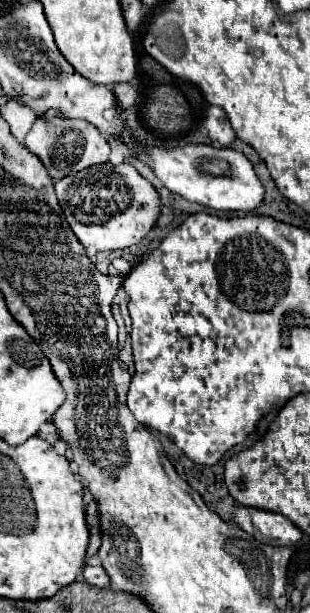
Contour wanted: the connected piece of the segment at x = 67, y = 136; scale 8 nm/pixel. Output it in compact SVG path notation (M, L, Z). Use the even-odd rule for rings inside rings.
M56 112L38 116L34 126L26 134L24 144L32 154L36 154L42 160L42 164L46 166L48 174L54 180L60 180L68 176L70 172L80 172L94 164L106 164L110 154L110 146L106 138L98 132L98 128L90 126L90 122L86 120L66 120L64 116L58 116ZM64 144L72 144L72 146L64 146Z

